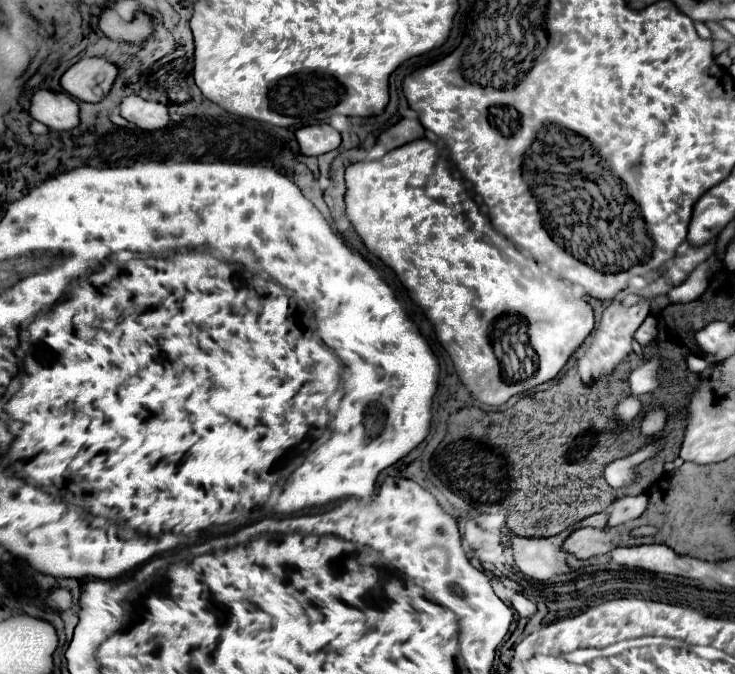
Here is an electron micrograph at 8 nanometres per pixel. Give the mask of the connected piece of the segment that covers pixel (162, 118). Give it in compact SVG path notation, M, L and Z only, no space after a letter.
M126 96L120 102L120 116L128 122L134 122L142 130L158 130L164 128L170 120L164 104L144 100L140 96Z

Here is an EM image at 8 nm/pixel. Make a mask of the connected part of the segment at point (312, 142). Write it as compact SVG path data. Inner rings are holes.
M314 124L302 126L296 130L296 140L300 152L304 156L320 156L340 146L340 132L336 132L330 124Z

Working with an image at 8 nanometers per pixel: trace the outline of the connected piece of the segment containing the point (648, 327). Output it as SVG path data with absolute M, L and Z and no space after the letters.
M648 316L642 324L640 324L640 328L636 330L636 334L634 334L634 340L640 344L640 346L648 346L648 344L652 344L654 340L656 340L656 318L654 316Z

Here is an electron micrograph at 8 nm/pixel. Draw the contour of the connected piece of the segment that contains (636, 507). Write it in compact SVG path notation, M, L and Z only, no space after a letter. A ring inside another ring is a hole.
M624 496L624 498L616 500L612 504L612 508L608 508L608 512L610 512L608 524L617 526L640 516L640 512L646 510L646 502L648 502L648 496Z

